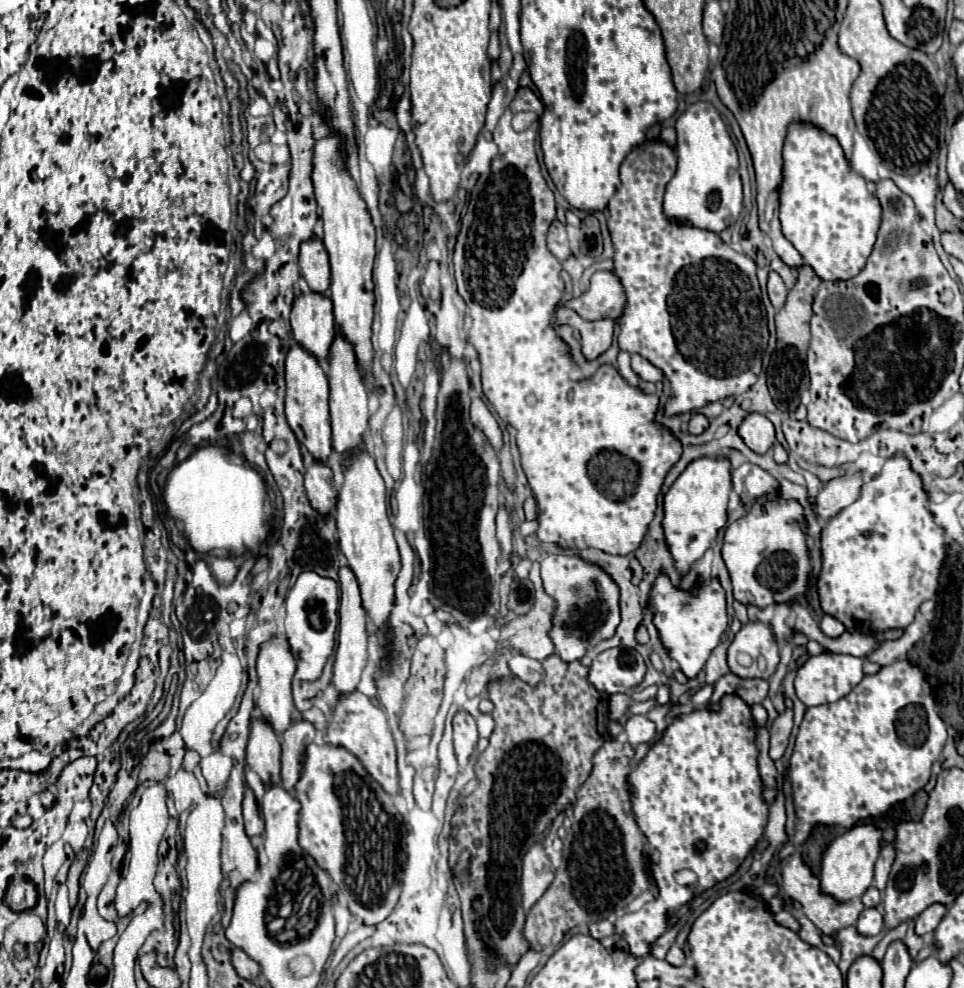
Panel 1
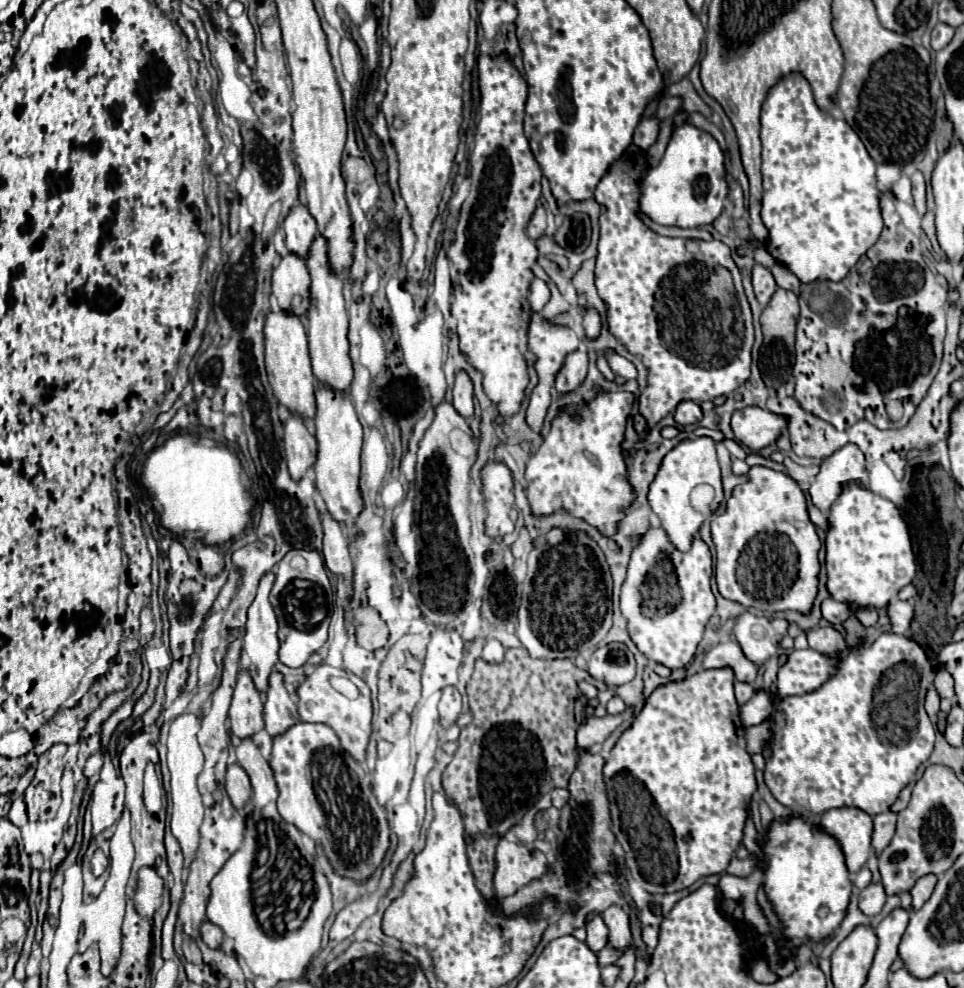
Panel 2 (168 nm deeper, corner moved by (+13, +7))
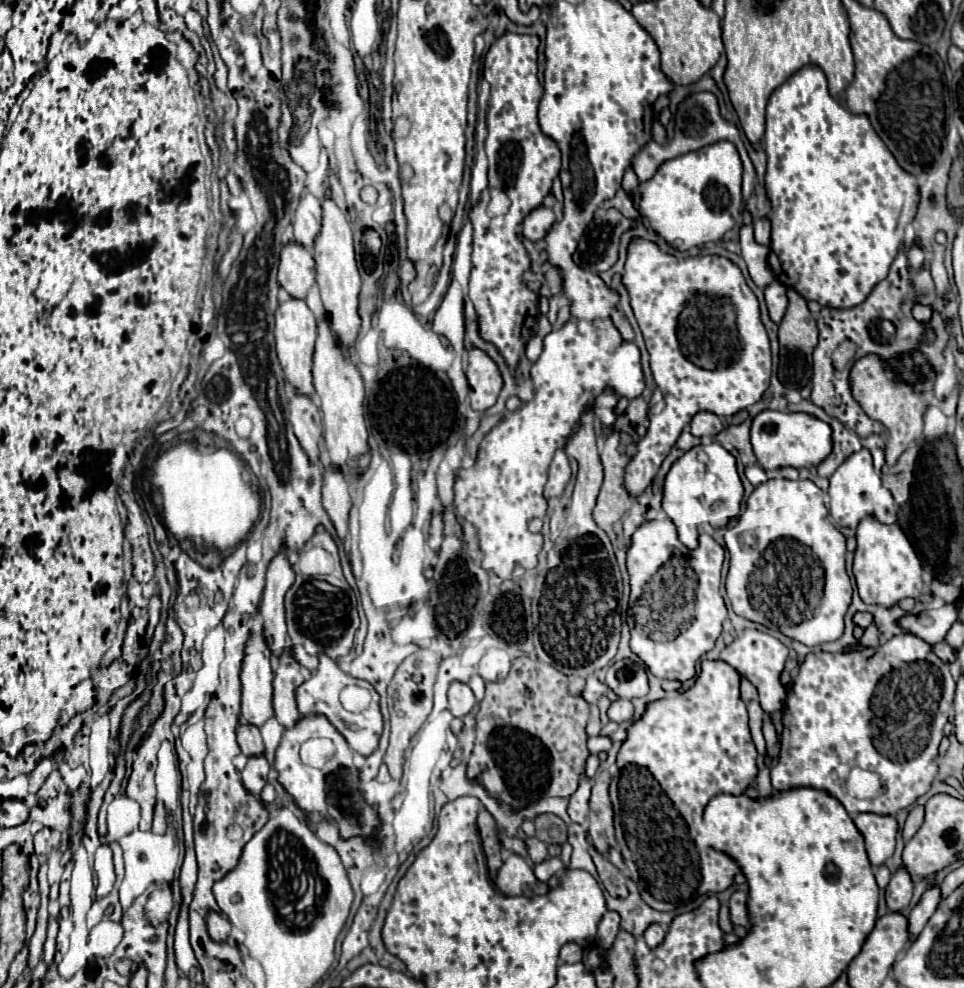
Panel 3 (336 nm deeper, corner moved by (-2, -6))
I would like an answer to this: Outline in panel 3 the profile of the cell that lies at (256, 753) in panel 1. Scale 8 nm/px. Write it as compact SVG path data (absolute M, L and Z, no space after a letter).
M251 633L245 647L245 659L241 669L241 715L249 725L261 727L273 717L273 667L271 651L263 637Z

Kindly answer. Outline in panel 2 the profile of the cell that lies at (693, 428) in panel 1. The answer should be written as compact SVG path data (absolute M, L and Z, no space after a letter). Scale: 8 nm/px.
M680 402L678 408L674 410L674 418L680 426L692 426L692 424L698 424L700 418L702 418L702 408L698 402Z

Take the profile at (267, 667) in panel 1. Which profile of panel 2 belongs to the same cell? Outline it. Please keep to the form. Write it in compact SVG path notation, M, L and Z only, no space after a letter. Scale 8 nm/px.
M266 572L260 578L256 598L254 598L254 602L248 608L248 622L246 622L246 636L244 636L244 652L246 652L248 670L250 670L252 678L254 678L254 684L260 690L266 690L268 688L268 676L274 670L274 664L278 662L278 648L280 648L278 636L276 636L276 630L278 630L276 614L274 614L274 610L272 610L272 606L268 602L272 582L274 582L274 572Z

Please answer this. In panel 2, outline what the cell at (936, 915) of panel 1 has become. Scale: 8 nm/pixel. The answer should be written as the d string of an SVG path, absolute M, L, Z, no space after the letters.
M926 874L924 878L916 880L916 884L912 888L912 908L914 910L918 910L930 898L930 894L932 894L932 890L936 886L936 880L938 880L936 874Z

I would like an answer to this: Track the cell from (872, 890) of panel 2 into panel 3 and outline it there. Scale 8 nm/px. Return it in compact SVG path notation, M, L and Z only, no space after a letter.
M901 867L895 875L891 875L891 881L885 889L885 901L889 913L905 913L911 901L911 893L913 893L911 877Z

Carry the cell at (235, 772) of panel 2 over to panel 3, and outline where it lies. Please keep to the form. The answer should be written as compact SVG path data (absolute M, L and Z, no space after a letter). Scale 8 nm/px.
M265 757L259 759L249 759L245 769L241 771L243 777L243 787L251 795L261 795L265 783L267 783L267 773L269 773L269 763Z

